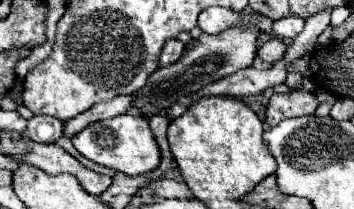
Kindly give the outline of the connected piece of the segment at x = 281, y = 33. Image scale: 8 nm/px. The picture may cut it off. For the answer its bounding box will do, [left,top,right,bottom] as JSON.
[269,17,305,37]

